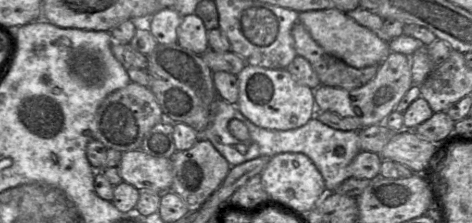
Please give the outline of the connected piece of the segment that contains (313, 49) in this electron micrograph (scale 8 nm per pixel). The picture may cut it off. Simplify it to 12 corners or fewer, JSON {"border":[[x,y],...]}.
{"border":[[300,22],[292,37],[322,85],[352,90],[380,65],[356,69],[328,54]]}

